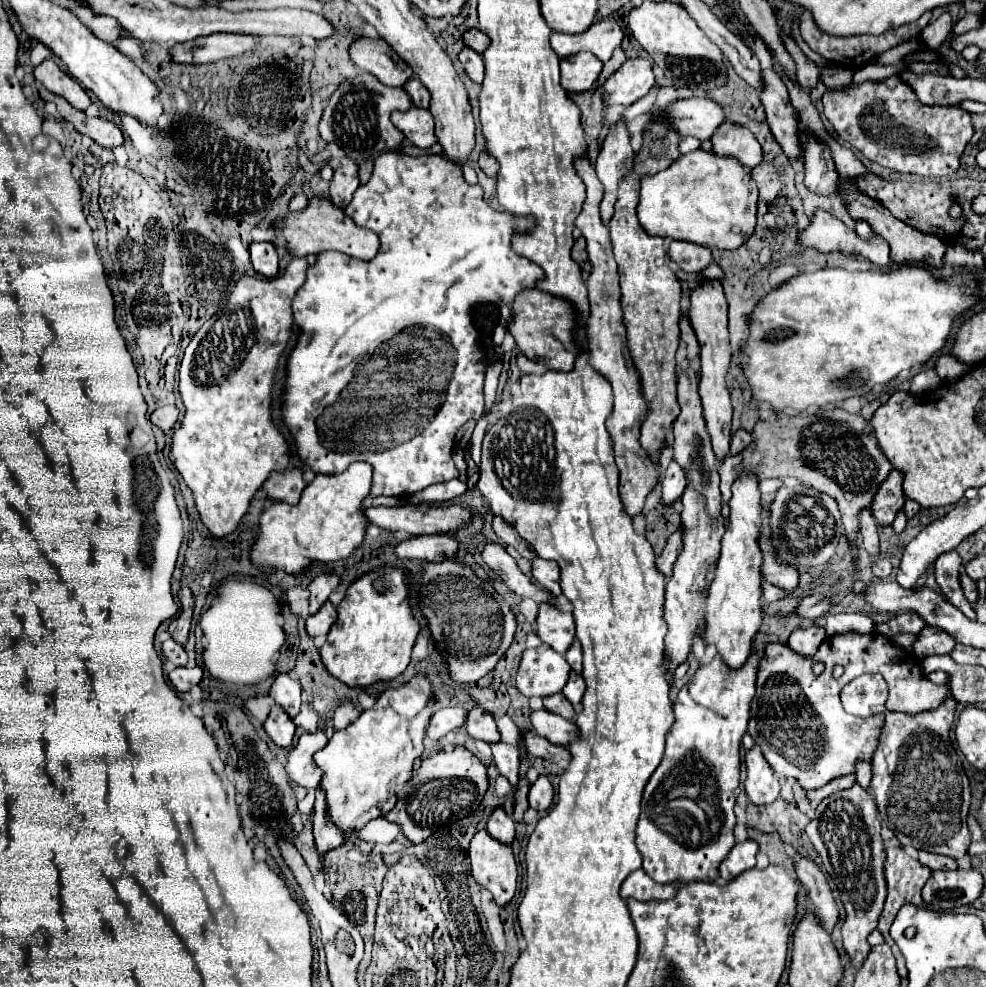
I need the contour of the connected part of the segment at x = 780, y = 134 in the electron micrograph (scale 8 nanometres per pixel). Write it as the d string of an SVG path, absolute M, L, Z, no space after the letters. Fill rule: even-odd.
M749 44L749 48L755 50L757 58L761 60L761 70L765 70L765 82L769 82L769 90L761 92L761 102L765 106L773 136L781 144L785 156L799 160L803 156L799 142L799 120L795 108L789 102L789 92L783 80L773 70L773 60L767 48L763 44L759 44L759 48L757 44Z

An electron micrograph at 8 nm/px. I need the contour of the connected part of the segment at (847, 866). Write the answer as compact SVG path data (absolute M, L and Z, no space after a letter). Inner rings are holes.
M859 784L849 790L835 792L817 806L815 818L807 824L805 832L819 852L825 870L837 884L841 902L847 910L847 918L841 928L843 948L849 954L851 964L855 968L861 968L871 950L867 936L871 930L875 930L877 918L887 898L885 844L881 838L881 822L877 820L875 800Z

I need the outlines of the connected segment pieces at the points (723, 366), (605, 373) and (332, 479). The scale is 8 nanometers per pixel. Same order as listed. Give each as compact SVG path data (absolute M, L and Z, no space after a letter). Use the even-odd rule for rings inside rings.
M707 280L701 288L693 290L689 294L691 300L691 326L697 334L697 340L701 344L701 380L699 380L699 396L703 402L707 432L713 442L713 450L717 456L717 462L723 462L723 458L729 454L729 440L731 440L731 416L733 406L729 398L729 388L725 382L727 368L731 362L731 346L729 346L729 332L727 332L727 300L723 294L723 286L719 280Z
M587 156L575 158L575 170L581 176L585 188L587 188L587 198L583 202L583 210L579 212L575 226L581 230L581 234L587 240L587 252L591 260L591 274L587 280L587 290L589 290L589 318L587 318L587 338L589 338L589 364L593 366L595 372L599 372L605 380L609 380L615 396L615 408L613 414L607 422L611 438L615 442L615 462L619 468L619 494L625 506L625 512L629 516L637 516L643 510L647 494L657 486L659 476L661 476L661 462L653 462L651 456L641 448L639 444L639 430L641 424L645 422L647 414L647 402L641 390L641 378L639 372L633 364L633 358L627 348L627 338L625 338L625 324L623 324L623 310L621 310L621 292L619 292L619 272L617 264L613 258L613 248L611 248L611 238L609 238L609 228L601 222L599 216L599 202L603 198L603 186L599 178L595 176L595 170L589 162Z
M353 462L341 474L317 474L315 480L307 486L299 468L273 472L267 478L263 490L269 498L283 502L269 506L261 514L259 536L253 546L251 560L263 570L277 566L287 574L299 574L313 560L333 562L347 558L365 540L365 530L369 526L365 516L365 502L371 496L371 474L373 466L369 462ZM287 502L297 504L289 506Z

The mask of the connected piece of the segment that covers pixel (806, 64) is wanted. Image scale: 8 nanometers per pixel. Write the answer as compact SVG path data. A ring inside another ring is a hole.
M781 30L781 40L783 40L787 52L791 54L791 58L793 58L793 62L795 62L795 66L797 66L797 72L795 72L797 82L799 82L805 90L815 88L817 82L819 82L819 68L817 68L817 64L815 64L813 60L809 60L809 58L801 52L801 48L795 44L795 40L793 40L791 36L787 36L783 30Z

